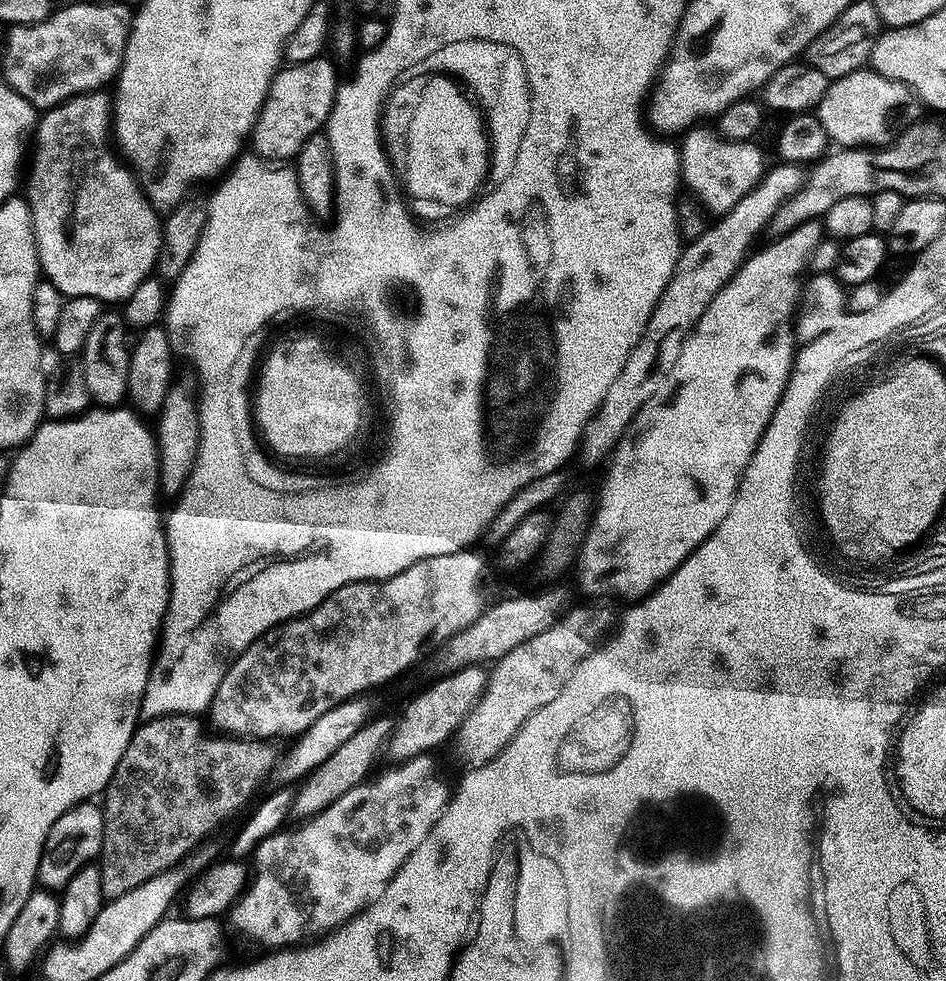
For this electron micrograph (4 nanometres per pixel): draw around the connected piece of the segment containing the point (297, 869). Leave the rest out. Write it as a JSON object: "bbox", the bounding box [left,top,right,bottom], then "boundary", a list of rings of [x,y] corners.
{"bbox":[230,755,453,950],"boundary":[[[431,755],[419,756],[392,766],[396,768],[385,776],[376,776],[371,782],[358,785],[326,811],[296,826],[300,828],[293,832],[281,830],[262,841],[254,853],[254,861],[260,869],[255,870],[250,887],[230,912],[241,934],[272,948],[268,950],[288,950],[343,929],[349,920],[371,906],[388,883],[395,880],[414,850],[432,835],[453,799],[453,790],[448,789],[447,782],[439,776],[440,768],[432,759]]]}

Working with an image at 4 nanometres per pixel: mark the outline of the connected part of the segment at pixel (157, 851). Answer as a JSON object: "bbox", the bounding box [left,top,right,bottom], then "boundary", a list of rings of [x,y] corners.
{"bbox":[102,716,278,901],"boundary":[[[162,716],[137,727],[127,754],[102,796],[105,901],[122,898],[130,890],[178,867],[207,841],[207,836],[230,823],[263,790],[268,779],[273,779],[278,767],[275,743],[213,734],[202,721],[195,716]]]}

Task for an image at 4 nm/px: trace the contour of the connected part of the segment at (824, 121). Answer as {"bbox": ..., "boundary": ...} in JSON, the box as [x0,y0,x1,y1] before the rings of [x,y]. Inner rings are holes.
{"bbox":[816,68,910,149],"boundary":[[[868,68],[851,72],[837,79],[828,89],[825,98],[816,109],[816,117],[822,131],[843,149],[863,146],[884,146],[890,138],[886,136],[894,114],[905,106],[910,90],[905,84],[886,79]]]}

